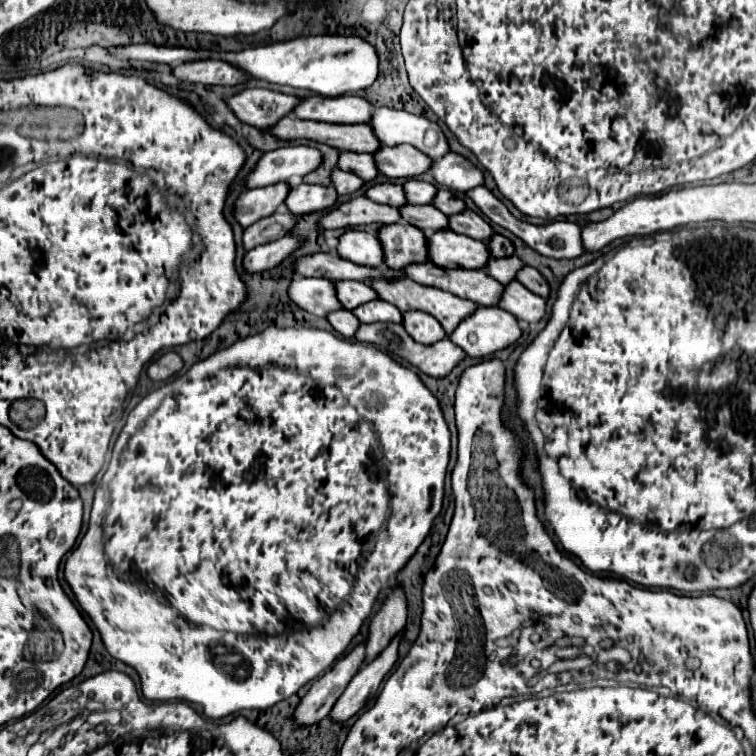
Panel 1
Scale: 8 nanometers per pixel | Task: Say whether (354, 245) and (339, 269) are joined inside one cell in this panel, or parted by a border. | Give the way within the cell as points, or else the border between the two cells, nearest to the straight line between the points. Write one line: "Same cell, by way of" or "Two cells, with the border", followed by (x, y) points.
Two cells, with the border (336, 252), (341, 258), (349, 260), (353, 264), (373, 268), (384, 265)

